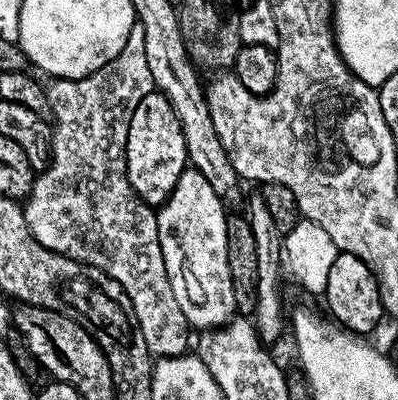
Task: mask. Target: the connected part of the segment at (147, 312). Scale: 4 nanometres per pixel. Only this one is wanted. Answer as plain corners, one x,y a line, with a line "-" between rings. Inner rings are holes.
135,25
132,33
128,33
128,45
124,45
120,57
98,71
83,79
54,79
51,84
46,87
52,116
50,166
35,178
24,203
32,237
36,237
44,249
52,249
100,269
121,285
130,294
140,329
147,340
180,338
188,331
188,324
184,313
180,313
180,305
176,305
176,297
172,297
168,273
164,269
158,217
155,208
139,199
126,176
126,142
132,113
143,94
155,90
152,73
148,73
148,57
144,57
144,29

